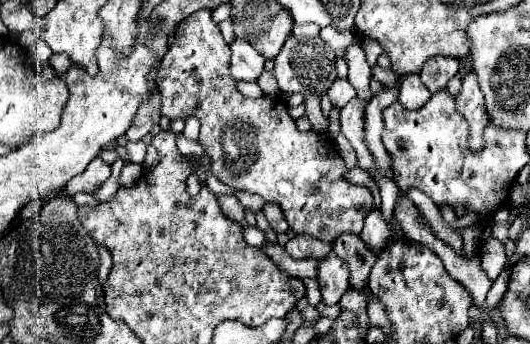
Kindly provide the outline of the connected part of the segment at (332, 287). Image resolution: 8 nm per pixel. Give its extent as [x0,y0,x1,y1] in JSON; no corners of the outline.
[316,251,348,305]

